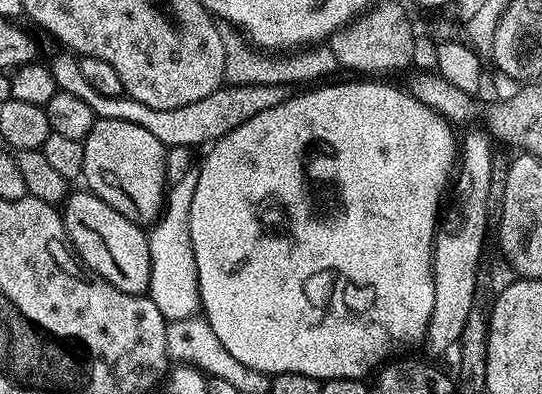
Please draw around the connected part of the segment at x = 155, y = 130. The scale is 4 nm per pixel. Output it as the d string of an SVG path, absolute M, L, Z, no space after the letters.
M60 52L50 59L57 89L70 92L72 96L85 101L95 112L97 118L126 120L127 123L138 124L153 133L166 148L170 146L186 146L197 148L200 144L209 145L223 138L233 128L241 126L267 108L277 107L292 95L289 85L229 85L224 84L215 90L207 91L202 97L186 100L178 108L162 109L134 100L128 95L103 96L95 91L82 74L80 58L72 52Z

